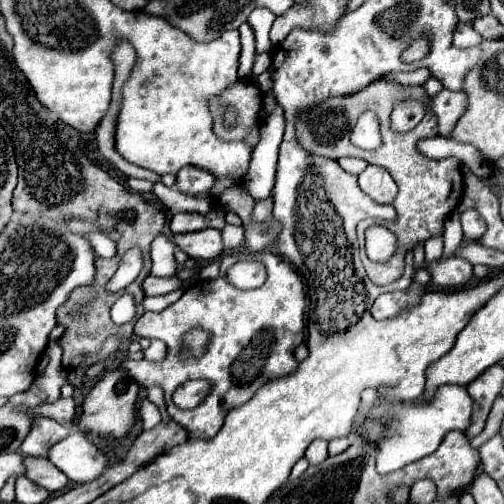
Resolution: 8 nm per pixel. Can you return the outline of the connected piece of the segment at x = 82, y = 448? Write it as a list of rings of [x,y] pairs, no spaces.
[[[74,431],[66,439],[56,443],[50,449],[48,457],[74,483],[88,483],[100,477],[108,467],[108,457],[104,455],[104,451],[100,451],[80,431]]]

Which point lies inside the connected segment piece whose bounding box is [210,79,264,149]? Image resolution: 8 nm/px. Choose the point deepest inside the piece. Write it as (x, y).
(243, 95)

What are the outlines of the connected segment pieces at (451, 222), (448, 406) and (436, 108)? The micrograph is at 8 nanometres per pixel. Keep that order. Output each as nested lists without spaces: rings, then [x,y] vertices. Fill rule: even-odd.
[[[452,213],[446,219],[446,229],[444,229],[444,253],[440,259],[450,259],[454,257],[458,245],[462,243],[464,235],[462,235],[462,225],[460,225],[460,217],[458,213]]]
[[[442,385],[436,391],[436,397],[428,403],[386,403],[382,401],[378,405],[380,395],[374,389],[368,389],[362,393],[362,407],[360,415],[364,417],[364,423],[358,427],[356,435],[366,437],[368,441],[380,441],[380,453],[376,459],[376,469],[380,475],[398,471],[406,467],[408,463],[422,459],[438,449],[444,435],[452,429],[468,429],[472,419],[474,401],[468,395],[466,387],[460,385]]]
[[[444,89],[436,97],[432,97],[430,105],[432,105],[434,115],[438,117],[438,129],[440,129],[442,137],[450,137],[458,119],[466,111],[466,101],[468,99],[462,95],[462,91],[454,93],[454,91],[448,91],[448,89]]]

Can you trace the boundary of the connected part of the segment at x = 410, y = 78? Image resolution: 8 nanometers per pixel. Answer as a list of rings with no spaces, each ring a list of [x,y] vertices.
[[[416,69],[416,71],[410,71],[410,73],[388,73],[384,77],[394,77],[396,83],[414,83],[414,85],[422,85],[430,79],[430,71],[428,69]]]

